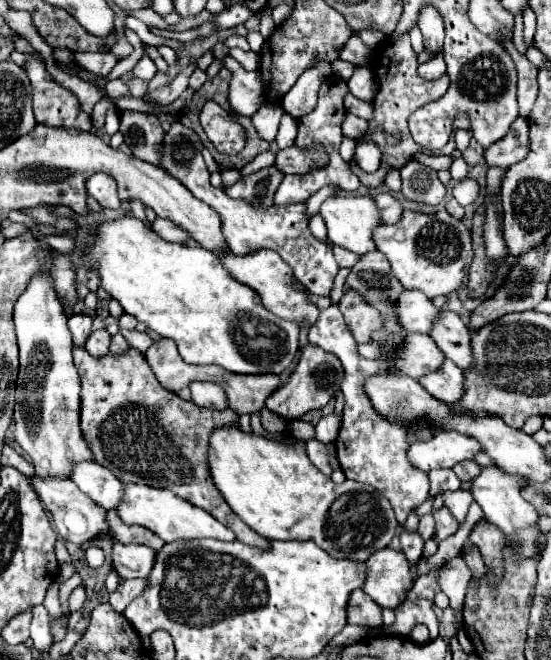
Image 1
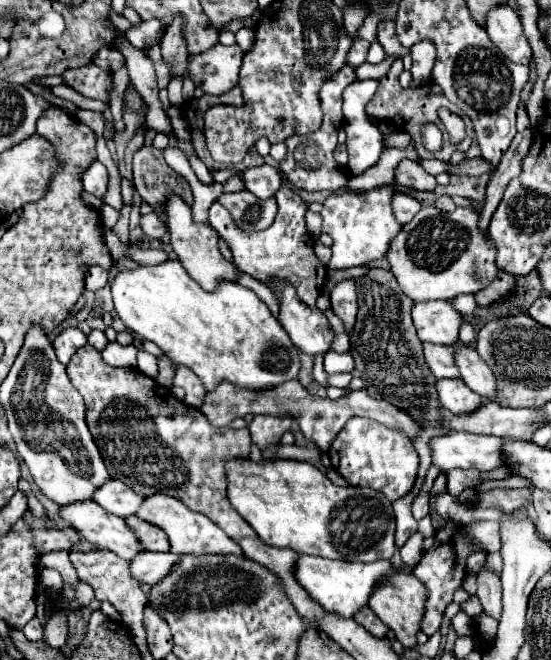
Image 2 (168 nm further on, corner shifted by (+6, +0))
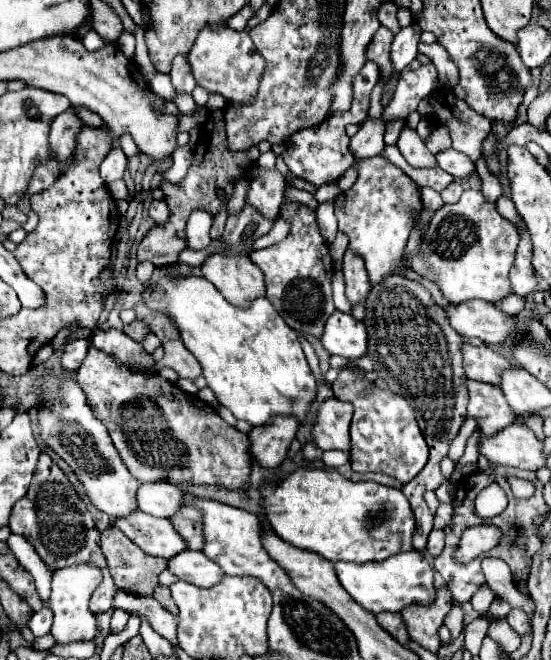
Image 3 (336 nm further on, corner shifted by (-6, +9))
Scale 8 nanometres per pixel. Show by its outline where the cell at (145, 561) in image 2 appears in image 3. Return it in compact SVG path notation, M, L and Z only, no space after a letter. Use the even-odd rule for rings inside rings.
M184 550L182 554L170 558L168 570L174 572L180 580L200 588L216 586L224 578L224 572L216 562L208 560L206 554L194 552L194 550Z

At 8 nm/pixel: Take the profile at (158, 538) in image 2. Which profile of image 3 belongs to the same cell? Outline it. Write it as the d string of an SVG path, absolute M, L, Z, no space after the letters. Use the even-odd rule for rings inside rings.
M188 506L186 510L182 508L180 514L176 514L172 518L172 524L178 530L178 534L184 538L184 542L188 544L190 550L202 550L204 536L202 536L200 510L196 510L194 506Z

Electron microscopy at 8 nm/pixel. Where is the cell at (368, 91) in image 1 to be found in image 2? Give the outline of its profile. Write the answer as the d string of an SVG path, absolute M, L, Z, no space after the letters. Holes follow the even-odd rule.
M366 79L366 81L354 81L344 89L344 131L348 135L346 139L346 147L348 147L348 171L352 175L362 175L366 169L370 169L372 165L376 165L376 161L380 159L380 153L384 149L382 143L382 135L378 131L378 127L374 127L368 117L366 117L366 103L374 97L378 87L378 81L374 79Z

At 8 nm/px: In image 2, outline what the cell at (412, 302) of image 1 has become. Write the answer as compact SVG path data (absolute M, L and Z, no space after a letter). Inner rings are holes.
M448 301L414 303L412 321L422 341L452 345L458 341L462 315Z

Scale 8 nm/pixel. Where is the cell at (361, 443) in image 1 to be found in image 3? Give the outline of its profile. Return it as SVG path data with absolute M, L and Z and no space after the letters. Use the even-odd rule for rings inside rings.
M346 364L336 382L332 384L332 392L340 400L348 400L354 406L354 418L350 424L350 466L354 472L382 472L398 478L402 484L410 482L428 462L428 444L416 426L416 416L412 406L394 394L392 390L378 386L362 376L362 370Z

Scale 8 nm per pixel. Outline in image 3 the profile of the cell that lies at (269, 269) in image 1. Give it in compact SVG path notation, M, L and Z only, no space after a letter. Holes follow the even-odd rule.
M336 312L328 318L322 346L336 356L356 360L368 352L368 332L364 330L364 322L356 320L352 314Z

